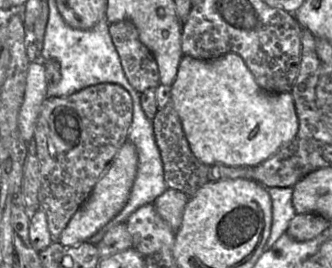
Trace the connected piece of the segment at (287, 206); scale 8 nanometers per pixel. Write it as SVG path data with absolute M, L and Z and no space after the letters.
M272 187L267 189L272 203L272 222L271 222L270 235L268 237L271 239L266 246L266 249L269 249L280 238L280 236L286 232L290 220L297 213L292 203L292 194L293 194L292 187Z

